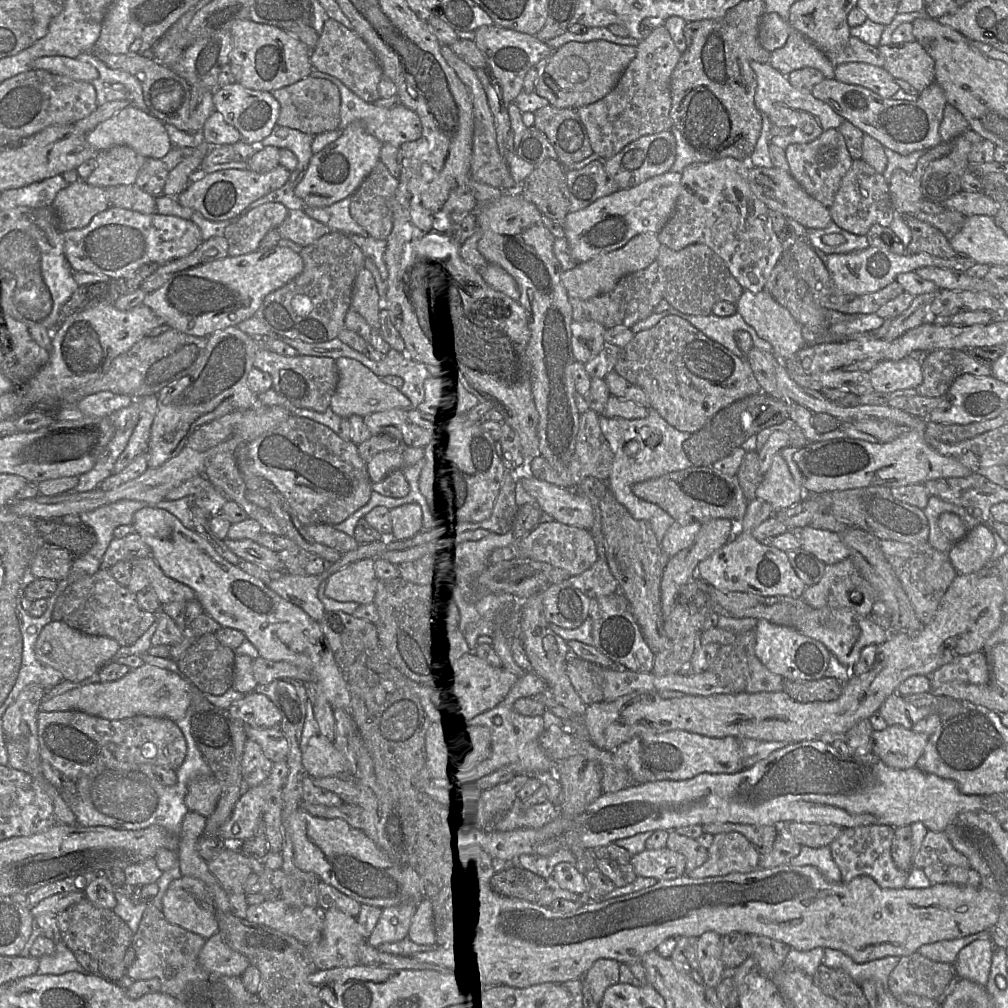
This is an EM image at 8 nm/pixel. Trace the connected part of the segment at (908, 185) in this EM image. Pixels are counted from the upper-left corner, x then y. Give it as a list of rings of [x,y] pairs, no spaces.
[[[942,141],[925,152],[912,173],[901,169],[894,170],[888,186],[895,212],[902,215],[917,215],[921,211],[921,203],[924,199],[921,191],[921,179],[924,171],[929,163],[948,155],[951,149],[951,142]]]

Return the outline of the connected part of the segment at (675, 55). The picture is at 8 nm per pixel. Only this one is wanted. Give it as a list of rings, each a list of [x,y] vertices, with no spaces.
[[[658,24],[648,37],[640,40],[636,50],[635,58],[605,97],[576,109],[586,127],[593,153],[599,156],[599,160],[613,157],[641,136],[671,129],[670,79],[682,53],[662,24]]]

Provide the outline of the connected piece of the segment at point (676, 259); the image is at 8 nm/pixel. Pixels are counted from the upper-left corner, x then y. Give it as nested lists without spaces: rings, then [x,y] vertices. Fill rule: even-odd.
[[[661,244],[657,262],[666,276],[664,299],[684,314],[709,315],[717,302],[736,304],[744,292],[724,260],[704,244],[691,244],[678,251]]]

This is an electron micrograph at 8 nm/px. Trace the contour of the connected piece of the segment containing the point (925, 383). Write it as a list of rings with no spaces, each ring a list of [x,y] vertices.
[[[938,349],[922,359],[922,374],[923,381],[915,388],[917,395],[944,397],[959,376],[989,376],[991,365],[979,362],[964,350]]]

